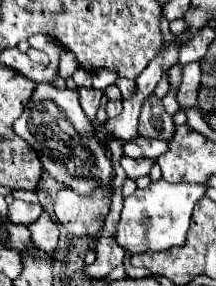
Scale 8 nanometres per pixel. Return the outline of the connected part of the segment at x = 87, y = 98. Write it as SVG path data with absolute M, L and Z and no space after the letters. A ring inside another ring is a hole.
M80 88L78 94L80 94L80 104L82 104L86 116L88 116L90 120L94 120L104 92L102 92L102 90L96 90L96 88Z

